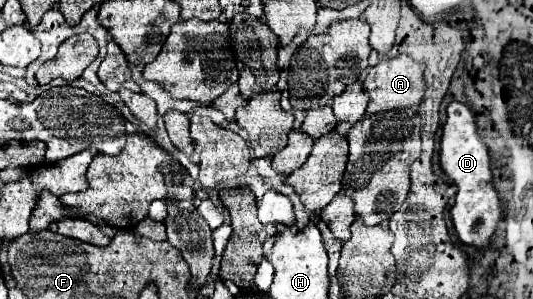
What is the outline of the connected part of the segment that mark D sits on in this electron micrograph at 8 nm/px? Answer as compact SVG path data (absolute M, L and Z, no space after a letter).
M451 103L447 107L447 121L441 133L439 163L443 173L451 177L453 183L457 185L455 205L451 207L451 219L459 241L465 245L473 245L477 249L489 247L503 211L501 211L499 195L491 185L491 167L489 167L487 147L477 133L475 115L467 105Z

